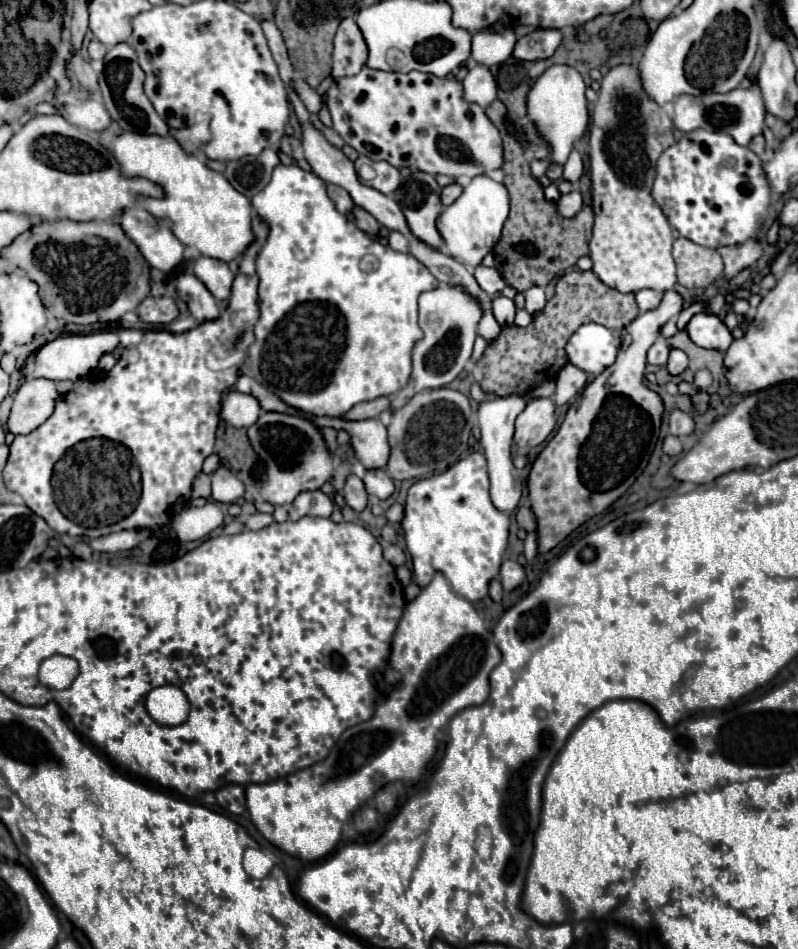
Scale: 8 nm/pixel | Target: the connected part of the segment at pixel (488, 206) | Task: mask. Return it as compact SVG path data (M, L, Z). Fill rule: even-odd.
M477 175L471 179L471 183L463 189L463 195L449 205L439 221L437 227L443 235L445 247L443 251L455 257L461 257L467 265L477 267L481 259L493 249L493 245L499 241L501 227L509 213L509 191L503 183L491 179L489 175Z

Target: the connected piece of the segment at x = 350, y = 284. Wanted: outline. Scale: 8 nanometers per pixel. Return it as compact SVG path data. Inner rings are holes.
M277 165L277 169L273 169L273 177L267 183L265 189L261 189L253 199L251 205L255 207L257 215L261 217L261 221L265 221L269 225L269 237L263 245L263 249L257 253L255 257L255 265L257 265L257 275L259 275L259 309L261 309L261 319L255 325L255 343L249 347L249 361L251 361L251 377L257 379L261 385L265 385L269 391L277 393L287 405L313 413L313 415L329 415L329 417L343 417L353 405L363 403L363 401L371 401L383 395L391 395L397 393L399 389L403 389L409 381L409 373L411 373L411 349L413 343L421 337L421 327L417 323L417 299L423 291L427 289L435 289L437 287L437 279L429 273L429 269L425 269L425 265L421 265L411 253L397 253L395 249L391 249L389 245L383 245L381 241L375 241L373 237L369 237L367 233L363 233L355 221L347 215L341 215L333 203L333 199L327 195L327 185L325 181L321 181L315 173L305 171L297 165ZM363 255L373 255L377 257L377 267L371 269L369 273L361 269L361 257Z

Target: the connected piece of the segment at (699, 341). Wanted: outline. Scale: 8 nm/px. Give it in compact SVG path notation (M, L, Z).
M707 313L693 315L691 321L687 323L687 333L695 345L705 349L727 351L727 347L733 341L733 335L725 327L725 323L719 317Z

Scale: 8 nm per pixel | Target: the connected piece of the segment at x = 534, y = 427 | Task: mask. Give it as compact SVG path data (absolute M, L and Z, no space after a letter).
M547 397L531 399L515 421L513 441L521 449L537 447L551 435L555 425L557 425L557 419L555 419L553 399L547 399Z

